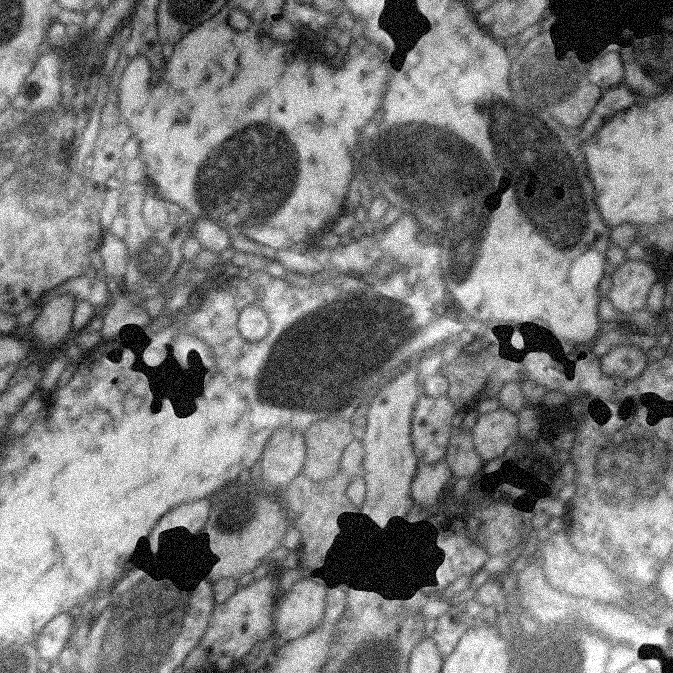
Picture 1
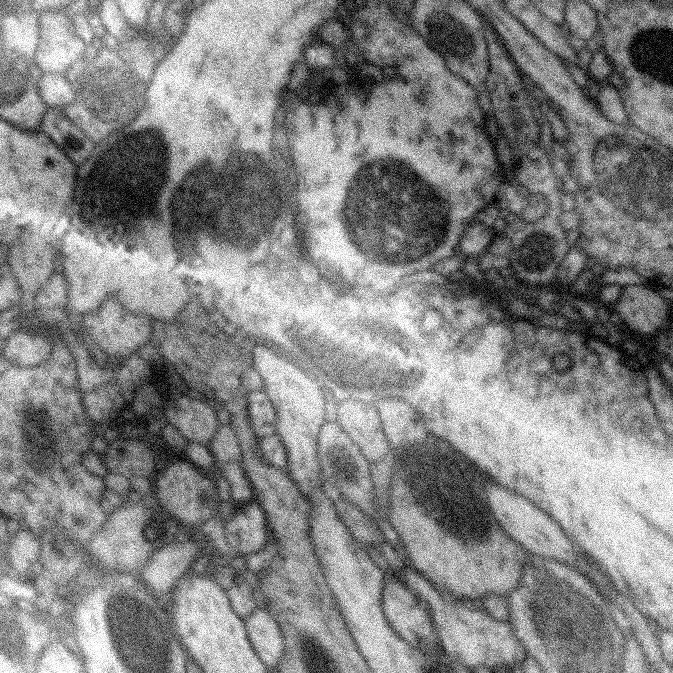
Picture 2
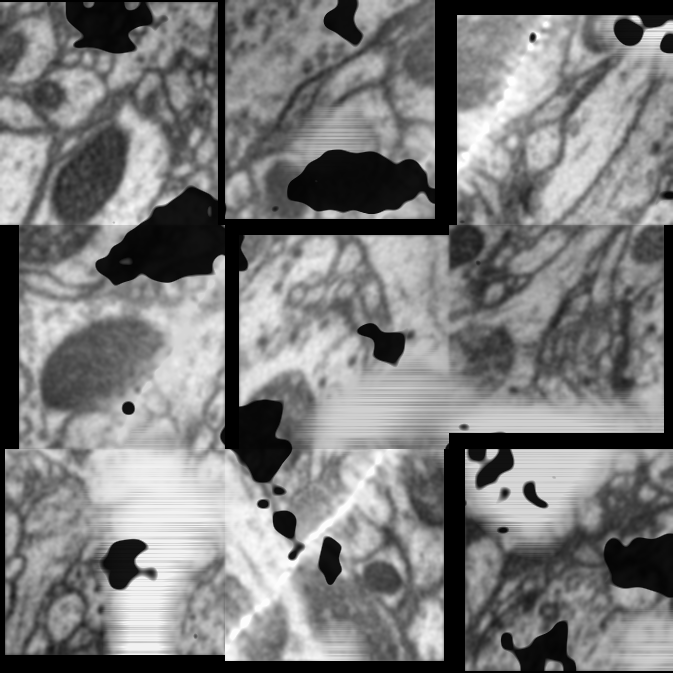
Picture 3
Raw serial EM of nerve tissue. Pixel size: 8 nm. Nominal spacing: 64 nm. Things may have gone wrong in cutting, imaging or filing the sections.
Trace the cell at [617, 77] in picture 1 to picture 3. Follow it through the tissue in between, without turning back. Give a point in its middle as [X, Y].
[376, 504]

